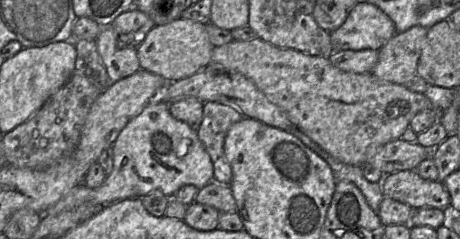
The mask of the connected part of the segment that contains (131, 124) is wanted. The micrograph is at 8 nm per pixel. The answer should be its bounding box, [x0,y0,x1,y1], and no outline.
[38,99,213,217]

